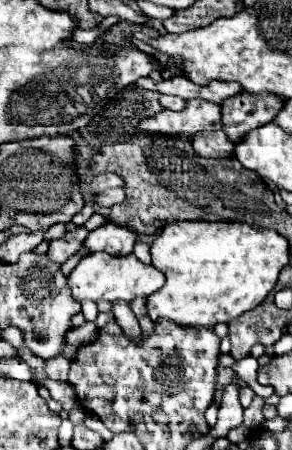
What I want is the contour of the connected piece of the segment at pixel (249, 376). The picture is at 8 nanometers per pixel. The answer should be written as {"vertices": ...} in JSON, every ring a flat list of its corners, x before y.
{"vertices":[[247,356,241,360,238,360,232,367,238,377,242,381,248,383,247,385,254,391,256,395,265,397,274,393,271,386,258,384,257,370,259,368,259,364,254,357]]}

